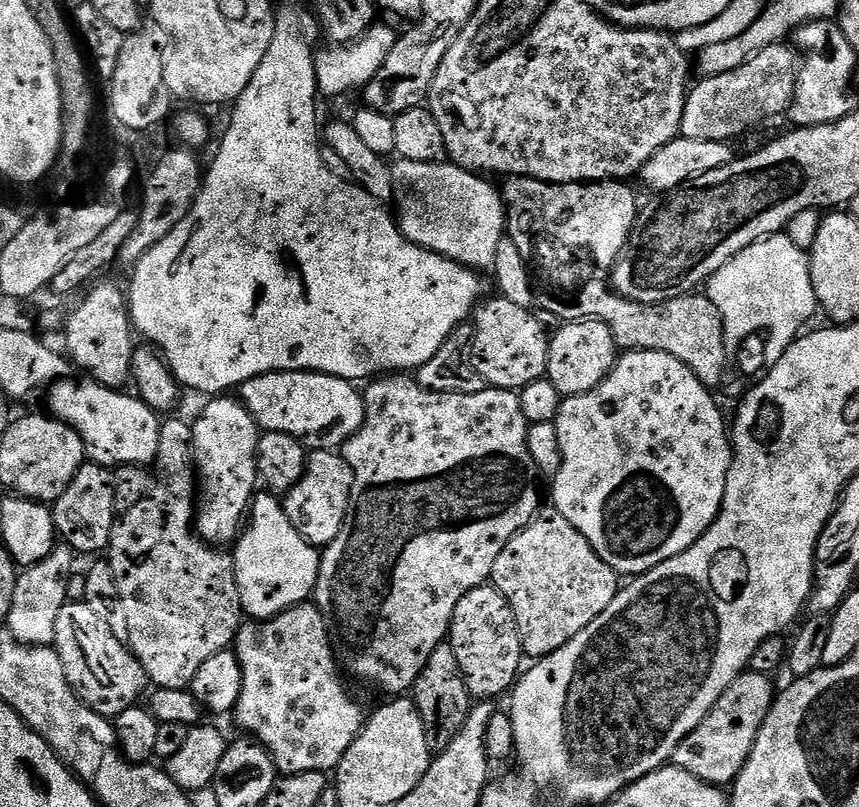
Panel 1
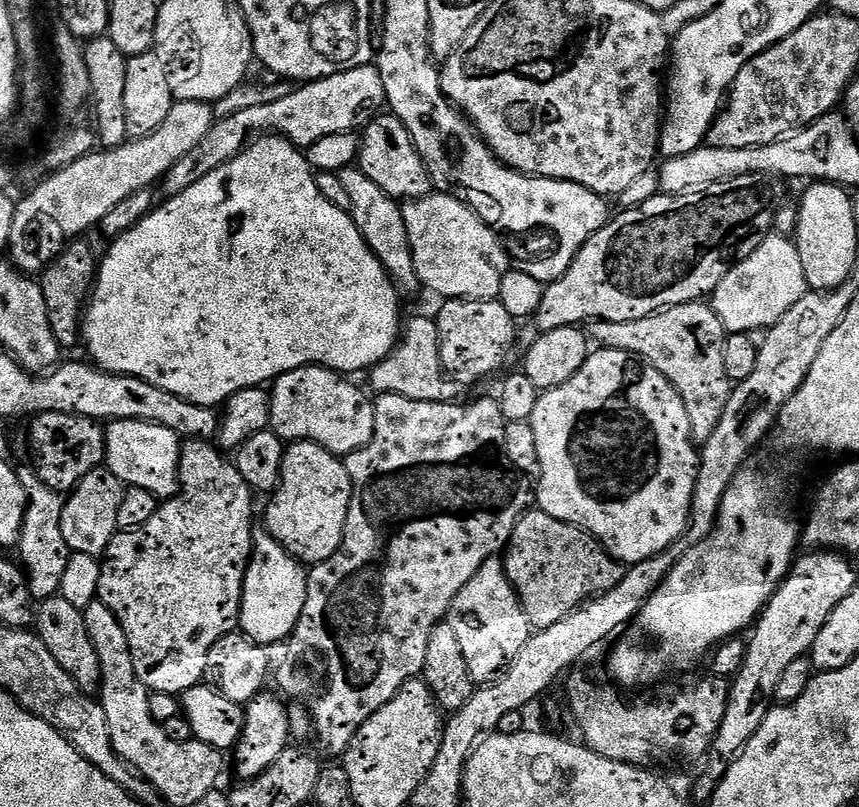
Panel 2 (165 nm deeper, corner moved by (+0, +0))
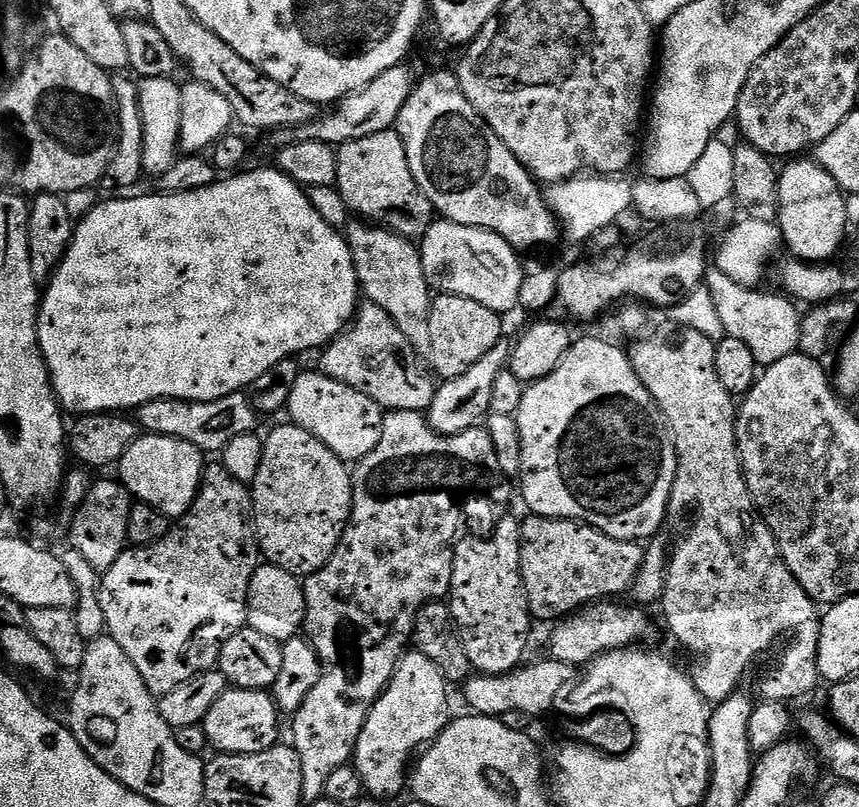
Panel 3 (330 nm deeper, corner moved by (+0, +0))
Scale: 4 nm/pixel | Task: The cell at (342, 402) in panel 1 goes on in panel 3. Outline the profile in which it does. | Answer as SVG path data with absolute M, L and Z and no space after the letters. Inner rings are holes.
M319 370L301 371L298 382L294 382L294 390L290 390L290 398L286 416L291 423L302 430L314 434L334 455L345 462L358 462L382 442L382 426L385 409L374 402L374 398L366 398L354 386L346 386L334 378L324 376Z

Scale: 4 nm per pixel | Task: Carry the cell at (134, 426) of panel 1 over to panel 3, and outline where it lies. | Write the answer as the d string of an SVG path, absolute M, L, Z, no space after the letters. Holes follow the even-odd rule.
M141 434L120 459L118 479L133 501L154 506L169 518L179 518L185 516L196 501L205 467L206 456L198 446L169 436Z

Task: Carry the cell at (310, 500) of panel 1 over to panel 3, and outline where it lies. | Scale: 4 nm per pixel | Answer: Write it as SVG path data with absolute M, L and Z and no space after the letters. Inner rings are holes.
M284 422L281 428L265 435L263 441L262 466L250 485L260 555L267 563L295 576L313 576L334 554L352 517L352 473L345 461L339 460L325 444L314 438L314 434L302 430L297 424Z

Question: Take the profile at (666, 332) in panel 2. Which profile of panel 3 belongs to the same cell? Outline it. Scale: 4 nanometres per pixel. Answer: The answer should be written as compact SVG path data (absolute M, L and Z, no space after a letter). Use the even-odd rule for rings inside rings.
M671 322L665 324L665 328L660 328L657 332L655 330L649 331L647 335L637 339L631 345L633 348L629 347L627 349L628 361L634 366L642 386L646 386L646 390L650 390L650 398L654 398L654 402L659 406L660 413L664 416L664 423L668 425L668 430L676 442L678 465L676 467L674 490L668 503L668 511L672 514L688 512L691 508L696 511L696 517L693 518L692 525L688 528L688 533L677 542L676 548L674 544L674 547L671 549L668 558L666 590L664 591L664 597L660 599L659 607L661 609L664 608L664 620L668 623L668 628L672 631L673 636L684 646L686 651L693 652L696 655L696 661L693 662L692 668L690 667L690 675L694 686L698 690L698 694L709 705L715 706L734 695L741 687L740 683L743 682L744 675L748 672L748 667L763 652L770 651L775 646L776 640L782 639L783 636L792 636L792 641L789 642L788 649L784 652L784 657L777 662L776 669L761 682L761 693L759 695L765 700L783 700L785 702L800 700L803 696L810 695L815 690L816 684L819 685L821 683L820 671L818 670L818 638L820 637L820 621L822 619L821 609L816 601L811 600L806 594L806 590L802 590L798 578L794 578L794 574L790 574L790 566L786 566L786 562L780 553L778 542L774 538L774 534L770 534L766 522L760 517L760 511L756 509L750 490L746 486L744 467L740 465L740 451L736 441L738 404L734 397L728 393L726 386L722 386L722 382L718 382L718 370L714 370L714 354L716 353L717 341L706 338L706 334L698 334L698 330L690 330L690 326L682 326L681 324Z

